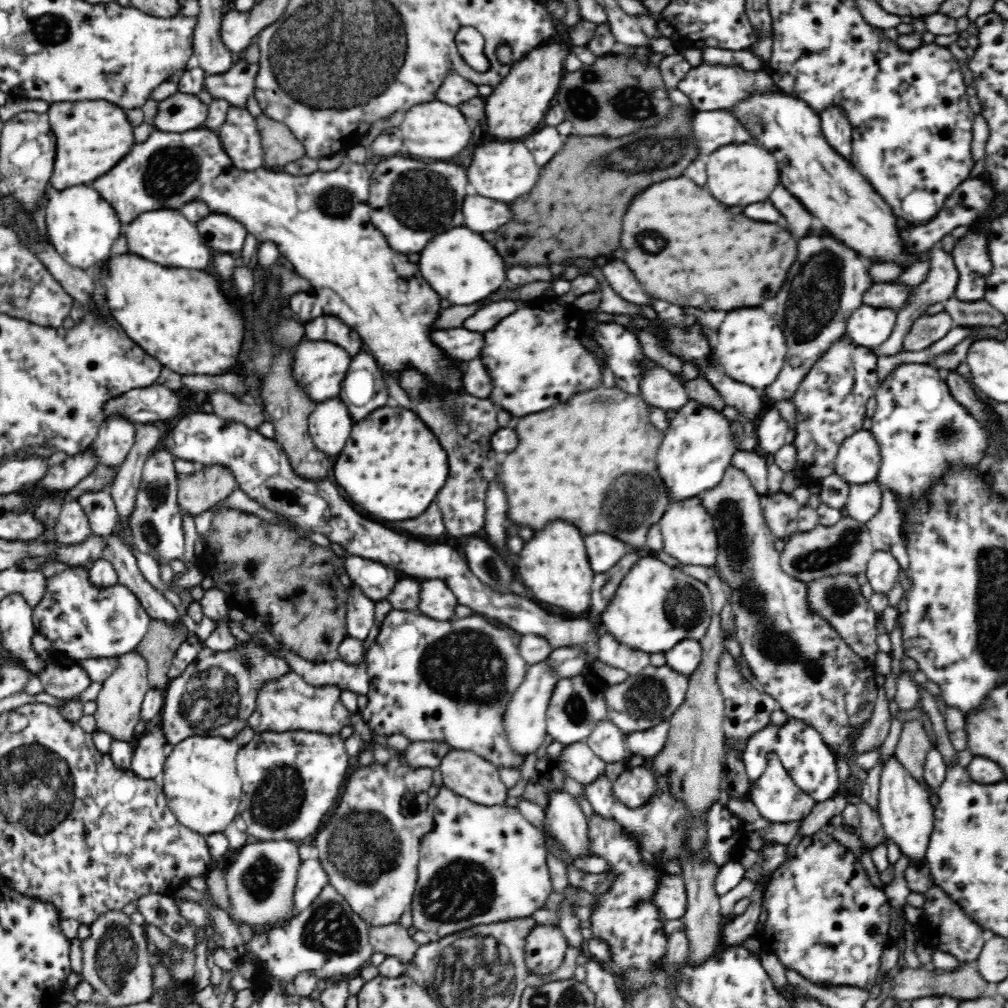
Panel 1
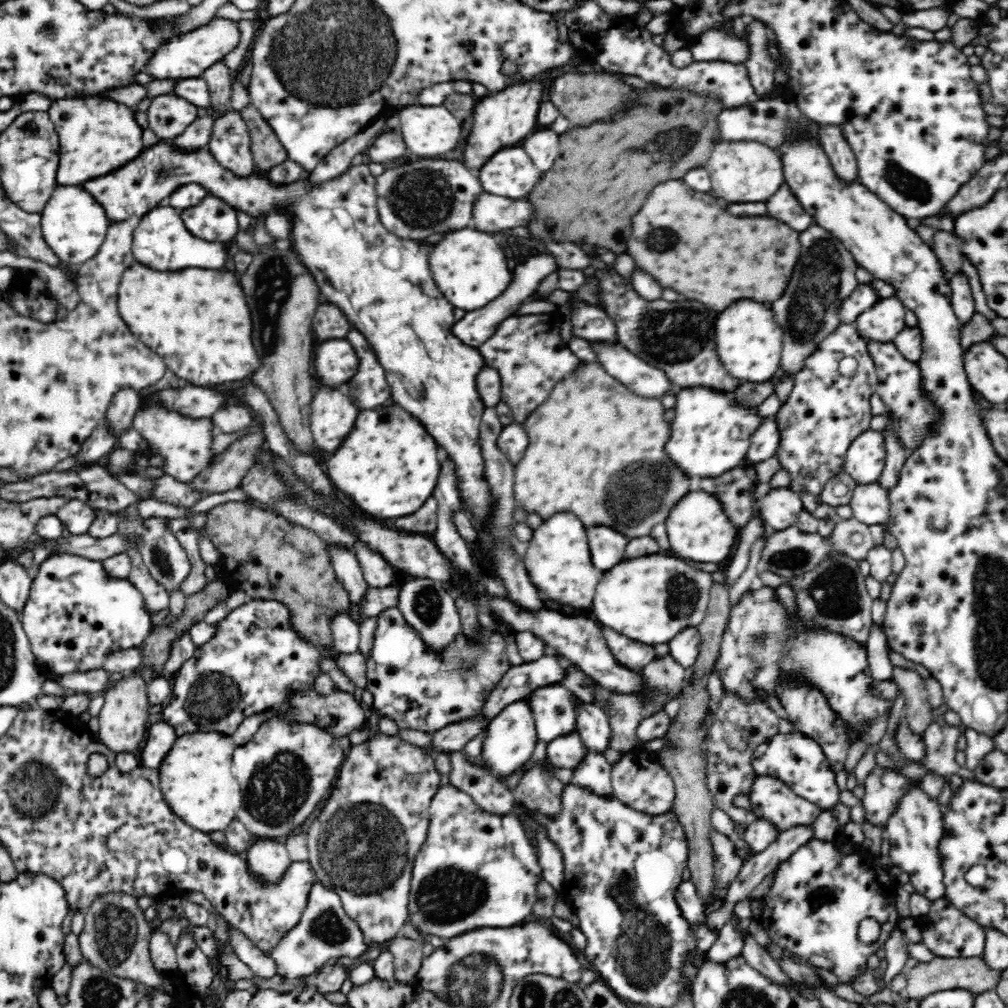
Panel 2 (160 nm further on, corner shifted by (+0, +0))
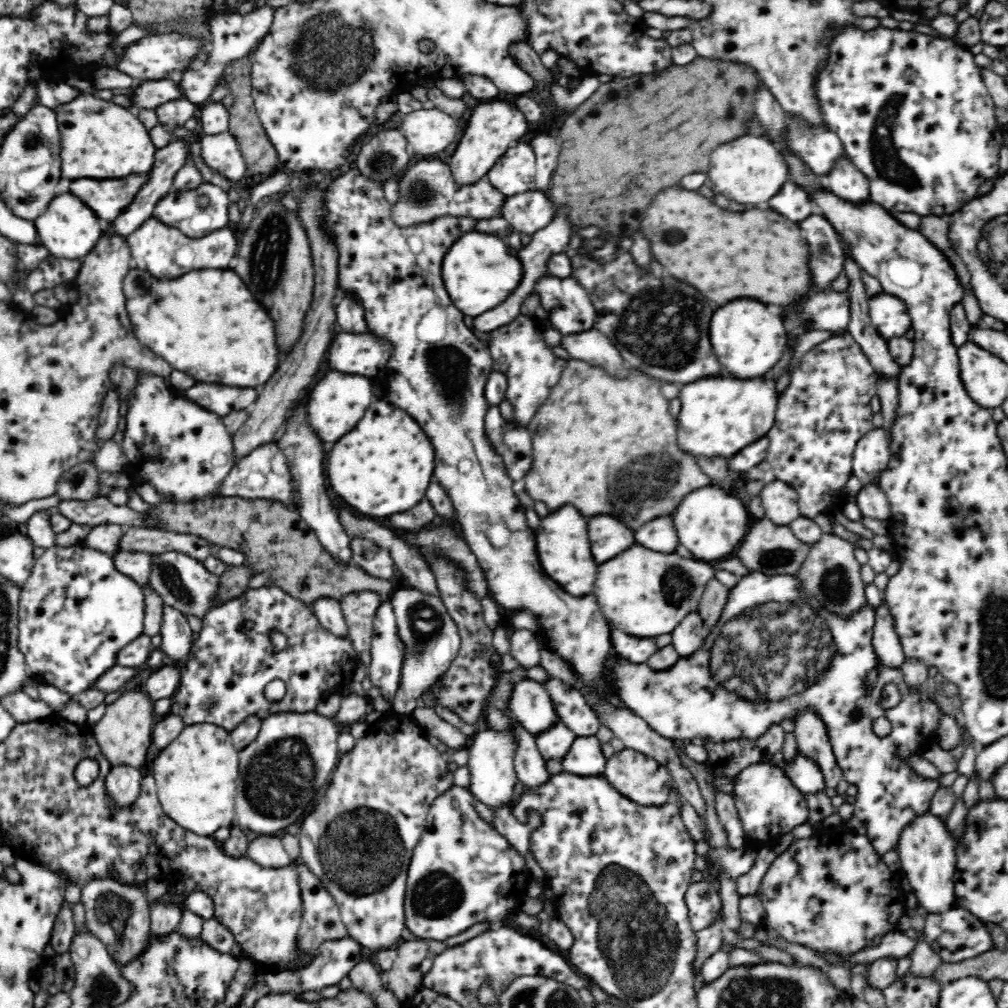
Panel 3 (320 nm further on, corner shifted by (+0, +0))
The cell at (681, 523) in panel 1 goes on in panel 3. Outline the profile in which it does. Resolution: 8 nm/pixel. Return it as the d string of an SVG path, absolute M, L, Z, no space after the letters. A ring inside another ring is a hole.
M716 486L702 487L689 492L677 506L678 510L674 512L673 516L680 544L686 546L700 561L722 560L724 556L728 556L740 544L740 540L748 532L748 512L746 512L744 504L746 504L744 496L740 500L740 498L732 496L732 493L726 493L724 489Z

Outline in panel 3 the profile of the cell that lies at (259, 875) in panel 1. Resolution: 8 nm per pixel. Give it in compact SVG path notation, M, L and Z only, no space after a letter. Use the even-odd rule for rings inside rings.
M261 835L254 838L248 843L245 856L263 868L281 868L294 862L284 851L278 835Z

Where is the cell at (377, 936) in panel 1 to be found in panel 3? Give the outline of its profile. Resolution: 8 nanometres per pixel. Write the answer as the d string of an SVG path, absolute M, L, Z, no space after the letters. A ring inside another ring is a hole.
M407 936L396 946L397 957L392 968L382 973L389 982L391 991L400 1002L411 1003L418 996L419 985L423 982L420 964L429 953L428 941Z

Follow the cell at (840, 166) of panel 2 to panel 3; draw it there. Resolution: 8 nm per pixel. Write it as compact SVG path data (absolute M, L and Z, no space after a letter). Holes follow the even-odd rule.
M838 159L830 174L824 176L825 188L836 197L854 205L870 201L869 182L853 162L848 159Z

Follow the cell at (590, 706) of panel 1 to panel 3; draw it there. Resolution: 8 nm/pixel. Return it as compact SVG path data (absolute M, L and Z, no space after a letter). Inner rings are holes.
M532 679L514 684L509 707L522 727L534 736L544 733L560 721L548 691Z

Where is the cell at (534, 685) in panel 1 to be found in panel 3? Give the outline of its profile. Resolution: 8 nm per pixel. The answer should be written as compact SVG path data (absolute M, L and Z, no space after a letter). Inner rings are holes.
M480 729L467 745L469 757L466 766L470 775L468 790L474 795L474 800L485 804L493 812L512 801L517 781L513 759L514 746L516 746L514 737L513 734L497 734L497 732Z

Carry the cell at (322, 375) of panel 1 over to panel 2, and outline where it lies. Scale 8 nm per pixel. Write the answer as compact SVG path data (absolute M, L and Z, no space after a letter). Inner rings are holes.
M347 338L324 341L312 355L312 369L317 384L340 387L348 384L358 372L357 351Z

